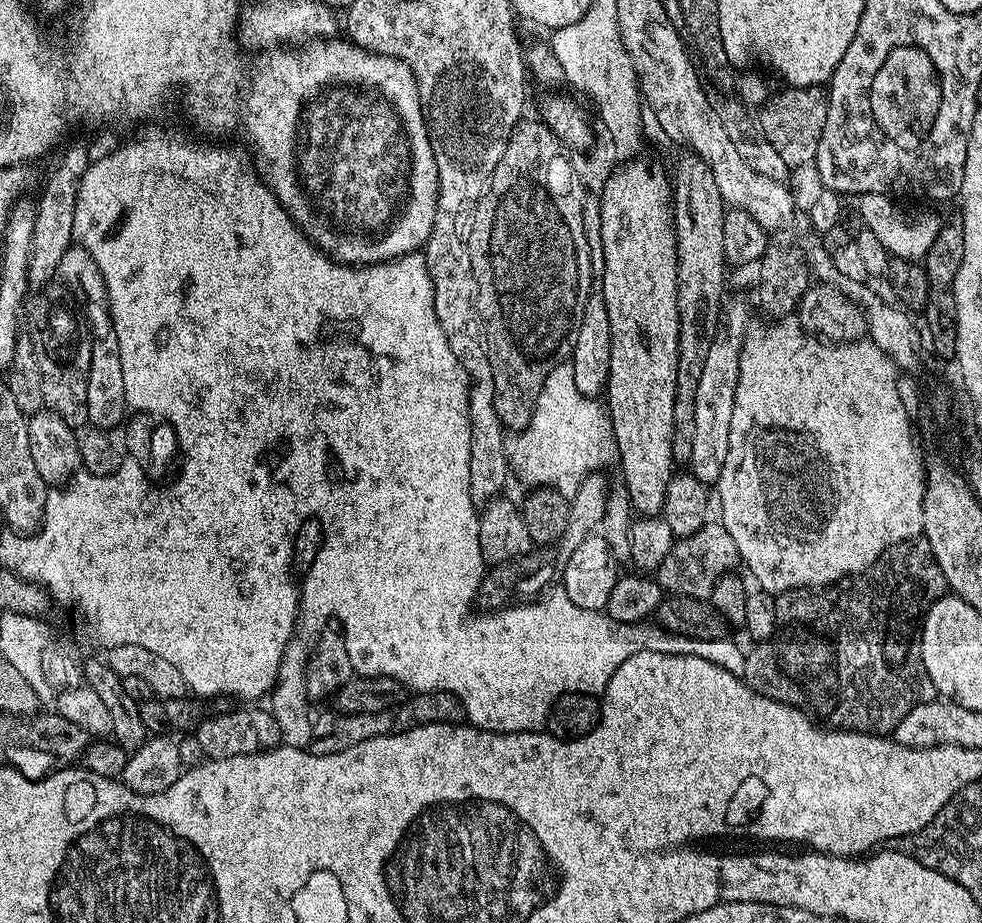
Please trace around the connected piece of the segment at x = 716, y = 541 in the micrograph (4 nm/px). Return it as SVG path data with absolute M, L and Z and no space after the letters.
M709 522L703 524L700 529L689 536L679 537L675 541L672 549L664 561L660 562L658 569L658 583L665 593L676 593L682 596L693 596L699 600L708 600L712 595L712 588L725 573L731 573L736 567L735 564L741 563L738 554L738 546L734 546L734 538L724 529L723 524L719 522Z

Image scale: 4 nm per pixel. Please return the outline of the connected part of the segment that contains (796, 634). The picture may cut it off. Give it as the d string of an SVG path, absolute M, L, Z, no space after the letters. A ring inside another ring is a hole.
M913 538L910 540L899 540L892 544L882 553L869 568L861 572L854 572L826 588L785 588L776 596L776 608L779 616L778 627L775 635L769 640L759 641L753 652L748 657L743 657L744 666L743 681L758 694L762 694L771 700L782 702L786 706L794 706L805 712L815 723L833 730L845 732L871 732L873 734L895 733L898 722L914 710L924 700L937 699L938 693L934 682L930 682L930 674L926 674L926 666L922 662L920 653L920 629L925 612L941 596L945 595L948 583L930 550L927 540Z

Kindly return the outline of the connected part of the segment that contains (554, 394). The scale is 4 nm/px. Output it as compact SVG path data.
M568 362L550 370L532 411L532 420L519 436L520 441L510 448L510 468L515 479L517 476L529 489L557 488L565 494L575 493L589 472L604 470L616 456L616 439L607 407L599 399L583 396L577 390Z

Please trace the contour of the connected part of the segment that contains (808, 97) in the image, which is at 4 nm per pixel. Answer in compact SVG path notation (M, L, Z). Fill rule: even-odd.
M823 87L783 89L785 92L769 95L758 108L758 125L766 141L782 158L789 170L796 170L803 164L811 165L816 158L819 138L826 123L828 94Z

